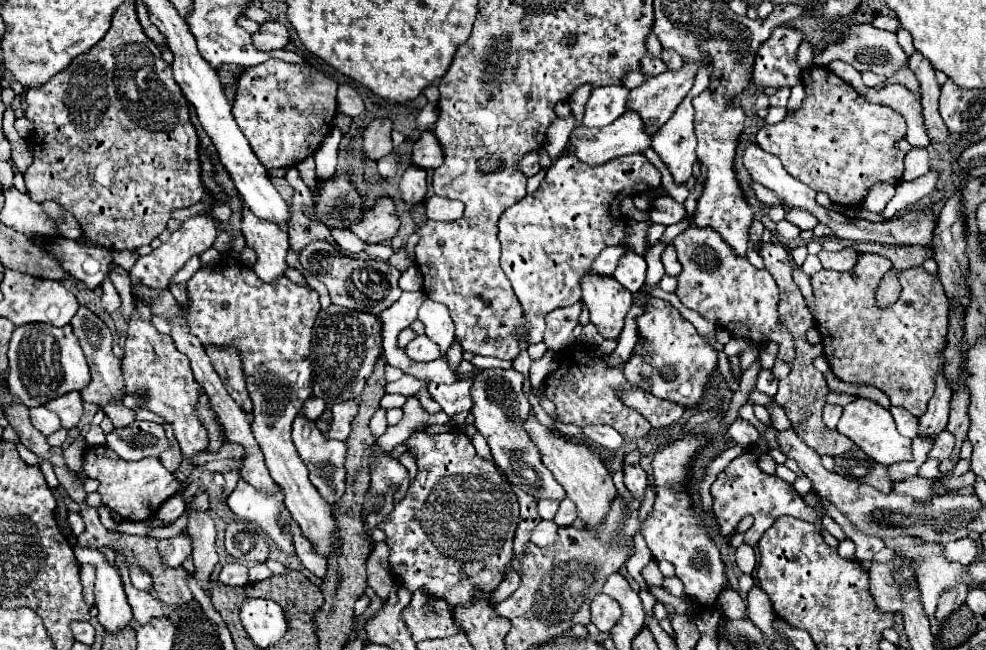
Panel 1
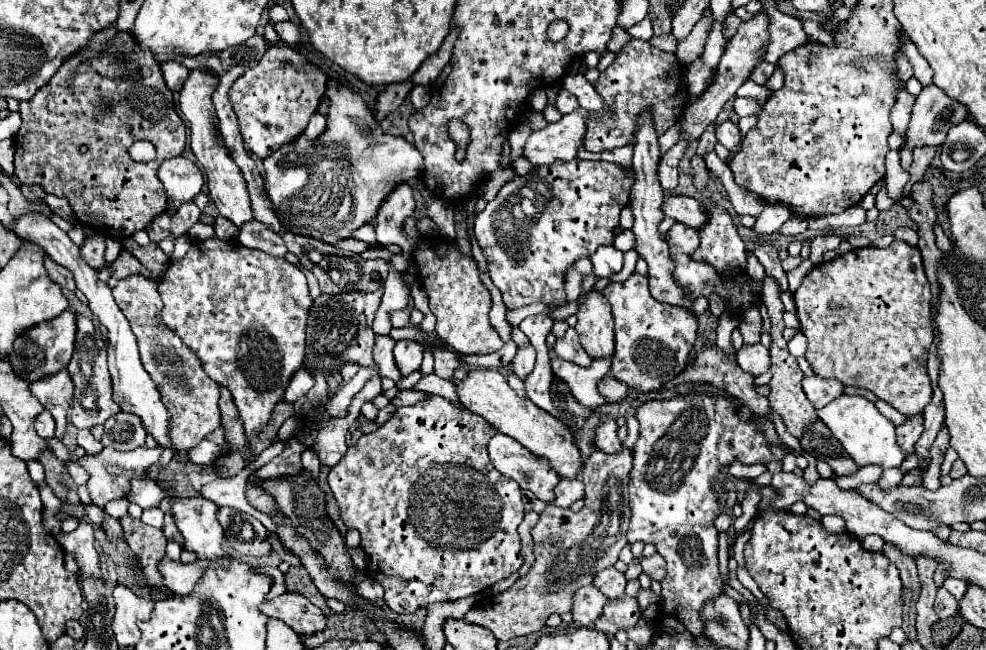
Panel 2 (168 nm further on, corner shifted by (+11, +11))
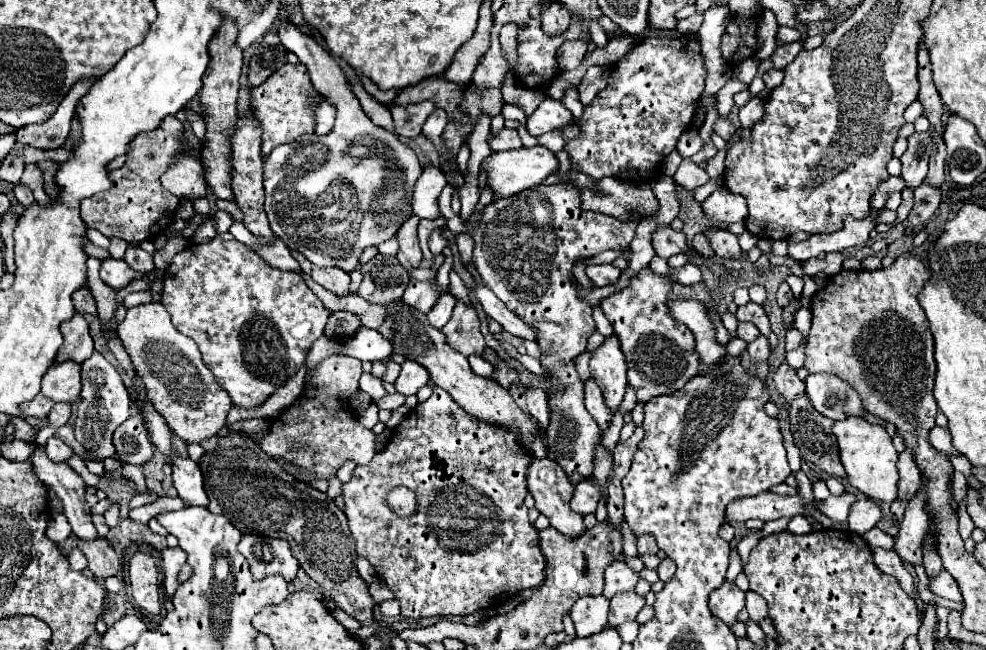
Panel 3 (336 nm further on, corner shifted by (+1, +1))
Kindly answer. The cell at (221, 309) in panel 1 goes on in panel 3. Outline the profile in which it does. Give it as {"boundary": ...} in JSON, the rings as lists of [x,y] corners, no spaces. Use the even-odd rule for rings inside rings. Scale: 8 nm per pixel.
{"boundary":[[[228,232],[216,234],[216,238],[204,244],[192,244],[174,256],[164,272],[160,302],[168,310],[174,328],[198,344],[204,364],[228,392],[230,400],[244,408],[260,406],[300,368],[312,342],[322,336],[330,316],[302,276],[272,268],[252,248],[234,240]]]}

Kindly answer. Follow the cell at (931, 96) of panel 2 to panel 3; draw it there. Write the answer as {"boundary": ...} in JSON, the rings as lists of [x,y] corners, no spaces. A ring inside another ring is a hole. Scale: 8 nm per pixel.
{"boundary":[[[930,132],[912,134],[908,138],[908,150],[902,154],[902,174],[900,178],[906,182],[906,188],[916,188],[928,174],[928,156],[934,150],[930,144]]]}

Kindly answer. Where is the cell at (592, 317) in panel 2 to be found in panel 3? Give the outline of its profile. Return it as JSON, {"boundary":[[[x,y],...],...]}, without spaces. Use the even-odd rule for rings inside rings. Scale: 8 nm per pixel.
{"boundary":[[[614,334],[606,338],[598,350],[592,352],[590,374],[600,386],[606,406],[610,408],[612,414],[616,414],[624,398],[628,380],[626,380],[626,360],[622,356],[622,350],[618,348],[618,338]]]}

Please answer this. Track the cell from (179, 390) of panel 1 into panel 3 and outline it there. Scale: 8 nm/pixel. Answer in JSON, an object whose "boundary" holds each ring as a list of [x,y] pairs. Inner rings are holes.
{"boundary":[[[162,304],[130,308],[118,326],[118,338],[122,340],[122,346],[146,388],[148,400],[166,418],[172,432],[176,432],[184,442],[202,442],[218,434],[218,430],[226,424],[226,416],[232,406],[230,396],[226,396],[212,372],[204,366],[194,340],[174,330]]]}

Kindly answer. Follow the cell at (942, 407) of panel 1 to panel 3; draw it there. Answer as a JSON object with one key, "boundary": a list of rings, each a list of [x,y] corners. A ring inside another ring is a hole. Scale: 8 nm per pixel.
{"boundary":[[[904,450],[898,458],[898,500],[912,500],[918,494],[918,488],[922,484],[918,466],[914,464],[914,456],[910,450]]]}

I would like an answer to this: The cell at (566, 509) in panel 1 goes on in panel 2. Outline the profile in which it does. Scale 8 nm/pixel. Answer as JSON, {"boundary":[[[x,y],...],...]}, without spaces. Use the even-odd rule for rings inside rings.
{"boundary":[[[562,478],[558,482],[558,486],[554,488],[554,506],[558,508],[568,508],[574,500],[582,498],[584,496],[584,484],[580,482],[580,478],[576,480],[568,480],[568,478]]]}

